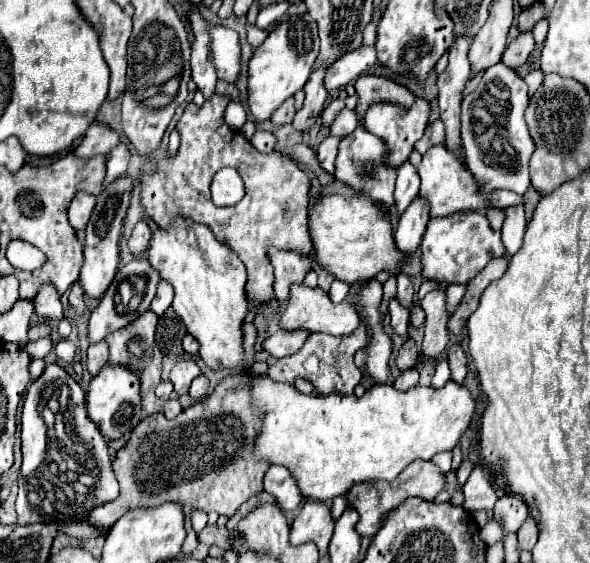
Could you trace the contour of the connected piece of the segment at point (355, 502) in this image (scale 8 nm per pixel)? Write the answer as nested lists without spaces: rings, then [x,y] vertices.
[[[416,460],[412,462],[406,470],[402,470],[402,474],[398,474],[396,482],[362,482],[358,486],[352,486],[352,490],[346,494],[348,504],[352,508],[356,508],[356,512],[360,514],[360,520],[356,524],[356,530],[360,536],[366,536],[380,530],[382,520],[396,510],[402,502],[406,502],[412,496],[418,496],[422,500],[434,500],[446,486],[446,474],[440,472],[438,466],[434,466],[434,462],[424,462],[424,460]]]

